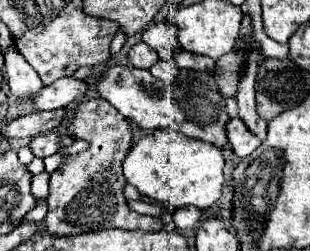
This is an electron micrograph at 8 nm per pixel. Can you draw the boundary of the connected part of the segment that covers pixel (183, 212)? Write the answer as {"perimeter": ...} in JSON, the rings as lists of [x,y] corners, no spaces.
{"perimeter":[[[185,205],[185,207],[179,207],[173,217],[175,217],[177,229],[191,229],[191,227],[195,227],[199,223],[201,211],[197,207],[193,207],[193,205]]]}

